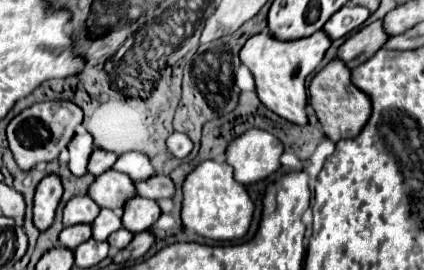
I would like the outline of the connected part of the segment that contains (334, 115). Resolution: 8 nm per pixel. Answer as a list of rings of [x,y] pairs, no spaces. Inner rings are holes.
[[[332,59],[310,83],[308,87],[310,93],[310,105],[314,107],[324,133],[330,141],[338,143],[340,139],[348,139],[348,137],[356,137],[362,127],[366,125],[366,121],[370,119],[372,113],[372,99],[368,93],[364,93],[362,89],[358,89],[352,79],[350,79],[350,69],[346,67],[346,63],[342,59]]]

